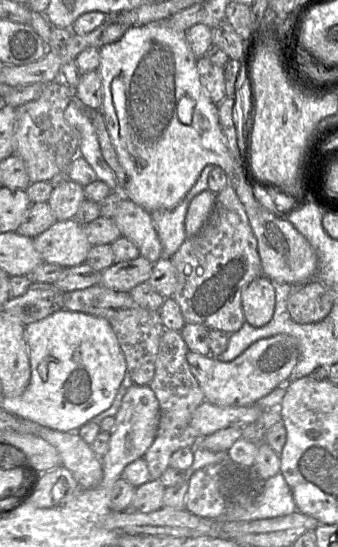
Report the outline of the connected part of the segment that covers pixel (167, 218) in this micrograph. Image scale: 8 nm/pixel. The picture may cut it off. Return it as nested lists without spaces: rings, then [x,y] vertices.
[[[208,164],[203,168],[195,184],[178,205],[150,212],[162,245],[161,258],[171,258],[187,238],[184,223],[189,204],[196,195],[208,189],[208,177],[214,166]]]

